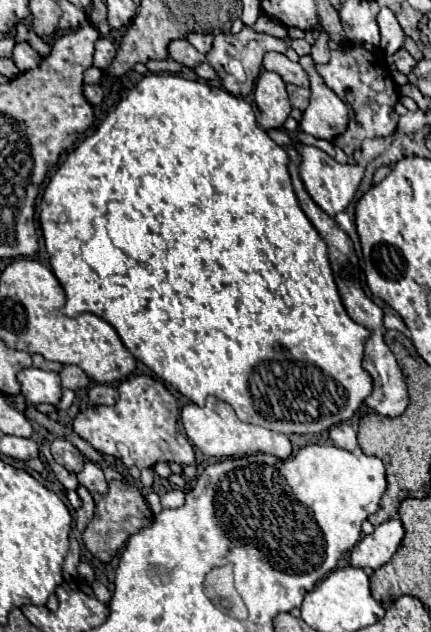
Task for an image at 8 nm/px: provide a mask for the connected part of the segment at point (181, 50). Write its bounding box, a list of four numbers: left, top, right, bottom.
[168,40,204,68]

